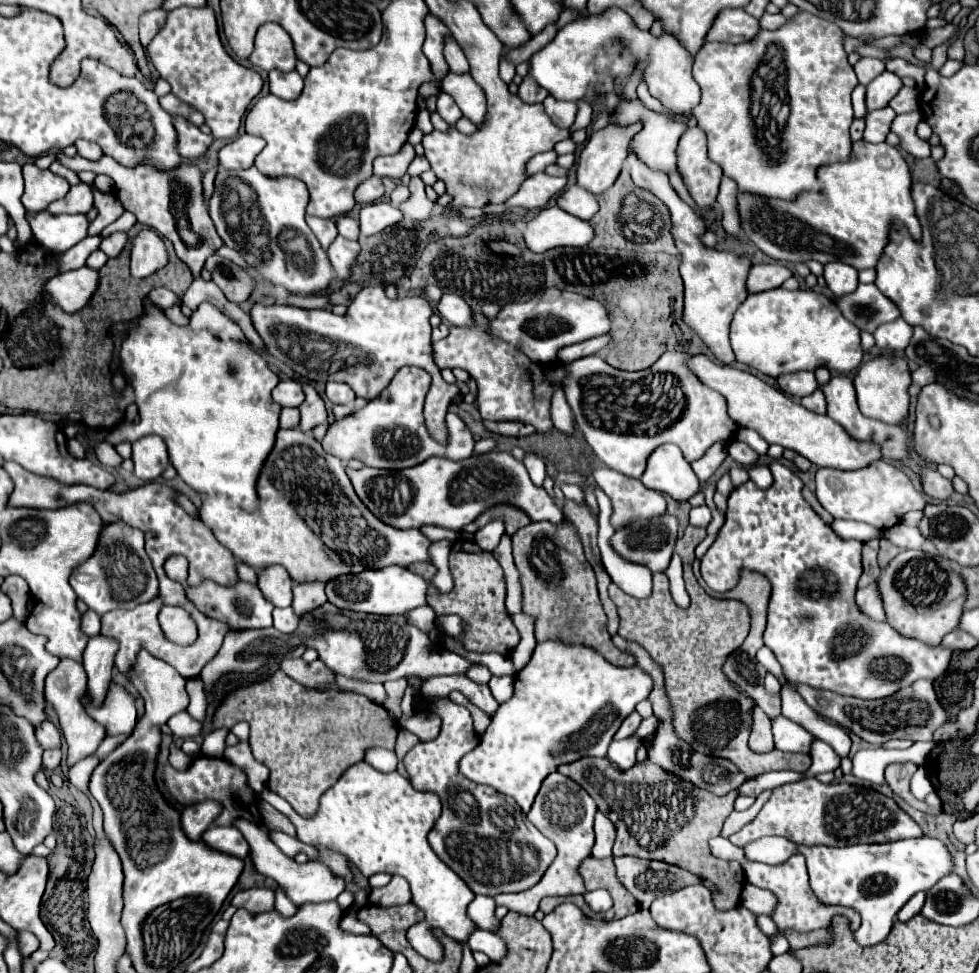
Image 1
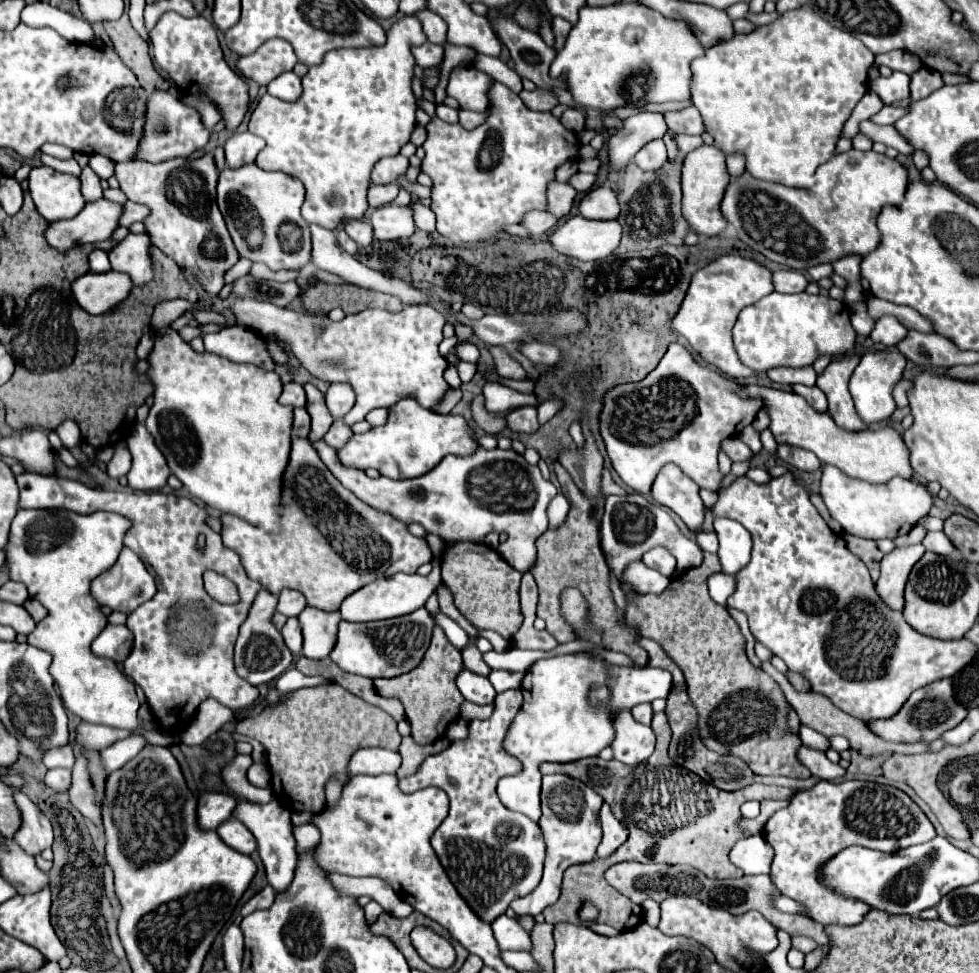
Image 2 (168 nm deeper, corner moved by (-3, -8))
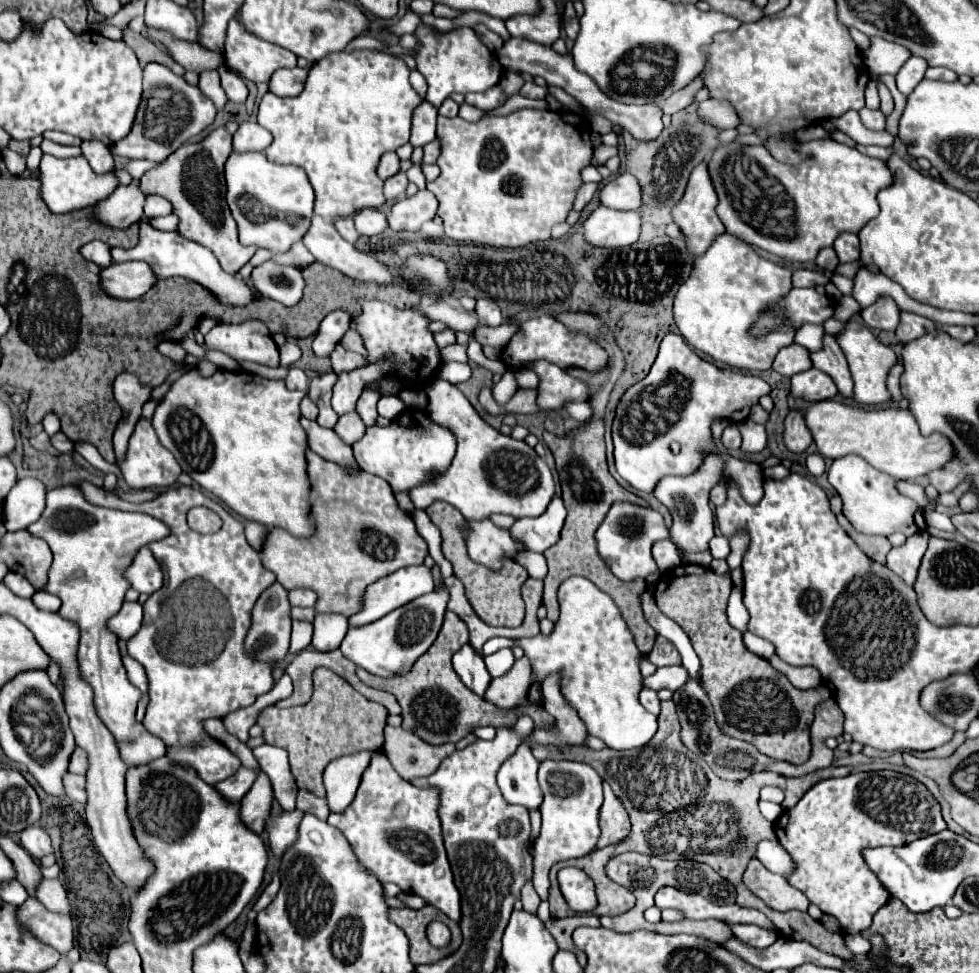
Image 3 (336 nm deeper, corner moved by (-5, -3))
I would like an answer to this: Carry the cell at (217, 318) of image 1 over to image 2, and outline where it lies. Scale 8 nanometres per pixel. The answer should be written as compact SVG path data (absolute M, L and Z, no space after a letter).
M235 323L217 333L203 337L205 351L225 357L233 363L253 363L263 369L275 369L275 361L269 357L265 337L247 325Z

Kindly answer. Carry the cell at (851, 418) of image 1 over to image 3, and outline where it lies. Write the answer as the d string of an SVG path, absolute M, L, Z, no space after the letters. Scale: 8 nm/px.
M833 336L823 338L823 350L813 352L811 354L811 362L817 370L829 374L839 390L839 394L843 398L851 398L853 396L853 380L849 376L849 368L847 368L847 360L843 356L841 346L837 344L837 340Z

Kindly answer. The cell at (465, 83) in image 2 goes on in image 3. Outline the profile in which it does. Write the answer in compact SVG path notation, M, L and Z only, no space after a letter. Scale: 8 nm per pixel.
M421 26L415 32L421 40L421 46L415 52L415 62L417 62L417 70L425 76L427 80L427 96L425 100L429 104L433 104L435 108L439 108L439 104L451 94L451 92L487 92L489 88L493 88L501 76L503 76L503 66L499 64L499 60L495 58L495 54L491 54L481 40L475 36L473 28L457 28L449 34L435 34L435 28L431 26Z

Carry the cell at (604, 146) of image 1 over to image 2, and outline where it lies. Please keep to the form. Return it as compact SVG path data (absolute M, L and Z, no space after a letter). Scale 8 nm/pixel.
M641 111L629 119L625 119L623 127L609 139L609 171L623 169L629 159L649 141L661 139L667 131L663 113Z

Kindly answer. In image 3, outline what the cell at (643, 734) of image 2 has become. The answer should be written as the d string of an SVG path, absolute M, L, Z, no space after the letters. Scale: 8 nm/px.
M581 576L567 578L557 592L561 616L551 636L537 634L523 640L491 638L483 646L483 654L493 654L501 648L521 646L531 660L537 678L557 672L561 674L561 692L587 724L591 736L601 738L613 750L643 748L657 732L657 718L647 714L639 704L641 674L639 656L631 632L619 614L613 600L601 592L591 580Z

